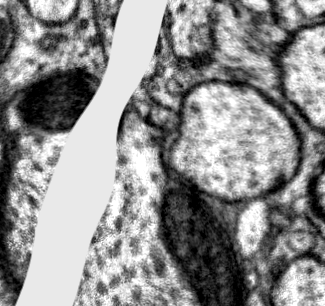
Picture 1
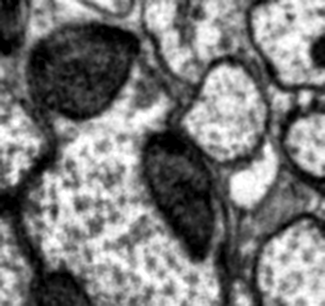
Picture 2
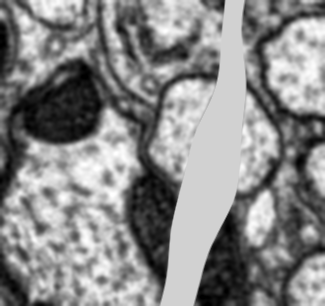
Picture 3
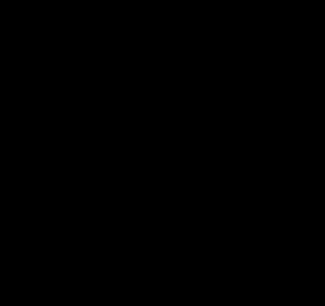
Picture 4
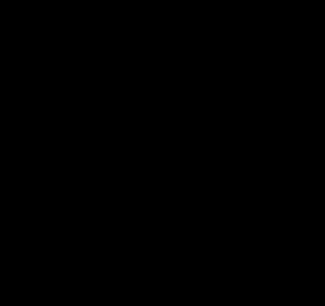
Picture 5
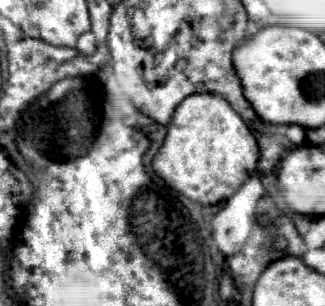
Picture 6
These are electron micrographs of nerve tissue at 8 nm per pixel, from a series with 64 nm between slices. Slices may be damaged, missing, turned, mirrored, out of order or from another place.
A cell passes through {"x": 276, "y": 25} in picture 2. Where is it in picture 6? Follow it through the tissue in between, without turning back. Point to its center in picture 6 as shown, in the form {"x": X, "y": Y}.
{"x": 288, "y": 75}

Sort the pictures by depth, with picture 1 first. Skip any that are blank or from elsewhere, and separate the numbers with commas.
1, 3, 6, 2

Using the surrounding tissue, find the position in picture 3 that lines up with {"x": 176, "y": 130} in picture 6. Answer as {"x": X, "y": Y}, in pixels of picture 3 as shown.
{"x": 169, "y": 112}

